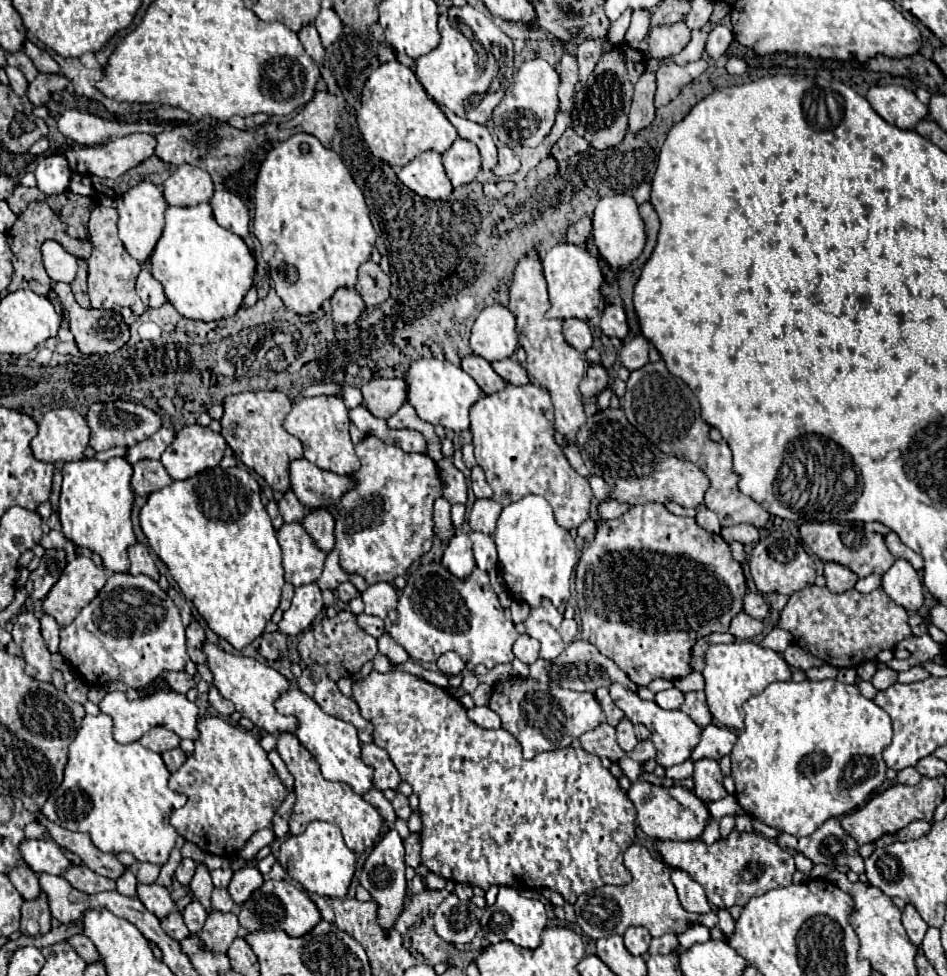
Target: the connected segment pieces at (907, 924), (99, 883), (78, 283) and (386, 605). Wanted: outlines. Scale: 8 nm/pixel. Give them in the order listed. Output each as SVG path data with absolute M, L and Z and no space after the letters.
M906 905L906 909L902 911L902 925L906 929L906 935L908 935L910 943L920 947L928 925L926 925L926 921L918 915L918 911L912 905Z
M70 865L62 873L62 877L82 893L100 893L100 891L116 889L116 883L112 879L90 871L86 865Z
M77 258L78 261L78 275L76 279L70 283L72 291L74 291L74 297L78 301L78 305L84 308L91 308L90 300L88 297L88 285L87 285L87 262L84 259Z
M382 581L382 583L368 585L368 589L362 593L362 601L366 605L364 613L384 619L388 615L388 611L392 611L396 607L398 595L390 583Z

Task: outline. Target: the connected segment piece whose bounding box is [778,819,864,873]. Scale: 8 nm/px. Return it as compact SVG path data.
M828 819L808 837L794 837L782 833L780 845L802 853L812 863L824 863L834 867L848 867L850 871L862 873L864 859L858 855L860 845L852 835L848 835L838 819Z

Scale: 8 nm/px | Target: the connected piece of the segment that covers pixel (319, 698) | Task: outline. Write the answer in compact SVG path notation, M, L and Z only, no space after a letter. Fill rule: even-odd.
M304 667L302 675L298 677L298 687L308 693L324 713L352 723L358 729L362 743L372 741L372 723L360 715L358 705L350 697L344 697L340 693L338 685L328 679L324 667Z

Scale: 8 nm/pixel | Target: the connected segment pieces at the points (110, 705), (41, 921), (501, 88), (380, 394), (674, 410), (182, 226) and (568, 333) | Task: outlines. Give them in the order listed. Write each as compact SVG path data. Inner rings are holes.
M160 689L146 697L138 697L136 701L128 701L126 693L122 693L122 691L112 691L112 693L106 693L104 699L100 701L100 711L114 719L114 739L118 743L138 741L148 729L152 729L156 725L162 725L162 727L174 731L182 739L192 739L192 741L198 739L198 729L196 729L198 707L192 701L188 701L188 697L184 693L178 693L172 689Z
M40 891L40 895L36 899L32 899L32 901L24 899L20 911L22 911L22 929L20 931L24 935L28 935L26 923L28 923L30 917L34 917L38 921L38 925L40 925L38 935L44 935L44 933L50 931L50 919L52 919L52 915L50 915L50 907L48 907L48 897L46 897L44 891Z
M442 13L438 19L438 29L442 35L440 45L416 59L416 73L420 77L420 83L424 85L426 93L440 105L454 111L458 117L470 119L474 123L486 123L492 115L494 107L502 101L514 73L514 45L510 45L510 53L506 51L506 57L498 57L490 53L490 67L480 67L480 49L476 47L474 39L470 39L464 31L460 31L462 25L454 25L448 17L448 13Z
M372 379L362 385L364 407L380 419L390 417L402 403L406 403L404 379Z
M664 361L648 363L646 367L632 371L630 379L626 381L626 395L622 399L622 409L626 411L628 421L642 431L660 451L684 457L686 461L694 463L700 471L706 473L710 479L710 489L704 499L704 505L712 509L722 527L732 527L738 523L750 523L756 529L764 531L766 523L770 521L770 513L754 499L748 499L738 489L738 475L732 473L732 451L728 445L714 443L708 439L710 427L700 417L700 405L696 395L684 385L682 379L674 377Z
M210 203L194 207L168 207L166 227L150 257L152 275L164 285L168 301L188 319L216 321L234 315L256 271L254 255L246 243L218 225Z
M576 317L566 319L564 321L564 337L580 353L584 353L588 347L592 347L592 333L584 319L576 319Z

